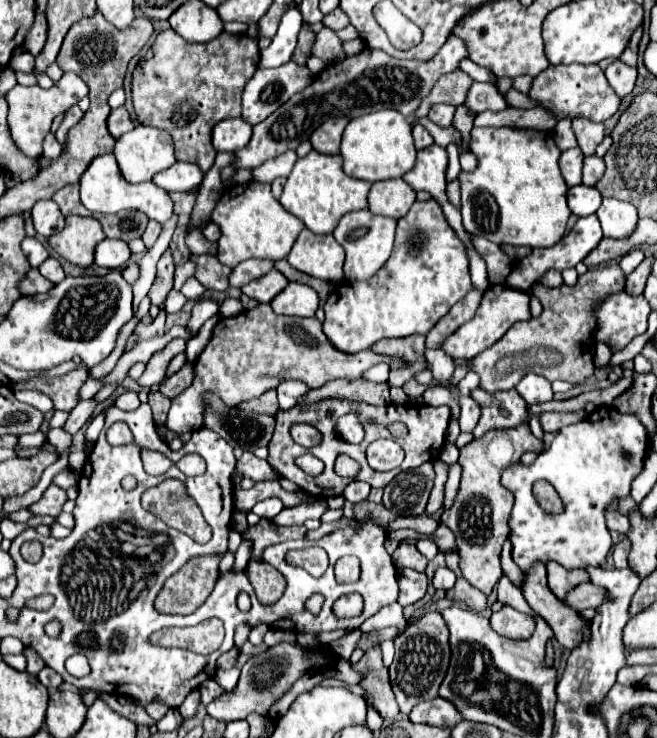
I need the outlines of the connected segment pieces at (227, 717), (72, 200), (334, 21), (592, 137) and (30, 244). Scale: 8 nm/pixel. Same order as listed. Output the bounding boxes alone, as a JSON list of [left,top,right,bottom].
[[206,642,312,722],[52,184,90,216],[324,6,350,30],[572,118,606,156],[22,238,48,268]]

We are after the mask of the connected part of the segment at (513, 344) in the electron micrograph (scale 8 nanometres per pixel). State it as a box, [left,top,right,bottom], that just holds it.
[472,264,624,392]

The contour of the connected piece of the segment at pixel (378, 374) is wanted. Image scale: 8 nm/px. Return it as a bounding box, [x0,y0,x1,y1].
[362,364,390,382]

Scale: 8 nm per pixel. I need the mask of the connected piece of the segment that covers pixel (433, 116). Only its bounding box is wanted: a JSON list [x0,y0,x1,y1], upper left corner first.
[428,104,454,128]

